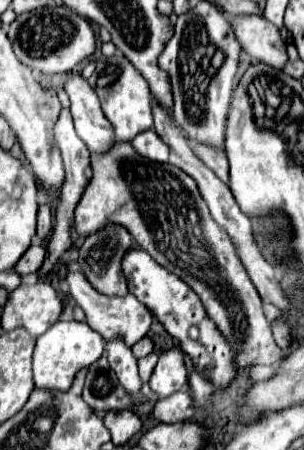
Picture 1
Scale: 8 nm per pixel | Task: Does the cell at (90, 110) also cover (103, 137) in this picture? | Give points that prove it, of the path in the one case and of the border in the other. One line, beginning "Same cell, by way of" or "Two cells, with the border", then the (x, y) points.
Same cell, by way of (88, 127)

